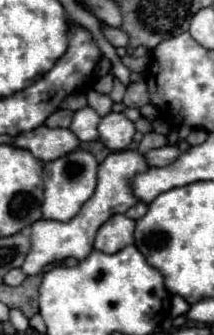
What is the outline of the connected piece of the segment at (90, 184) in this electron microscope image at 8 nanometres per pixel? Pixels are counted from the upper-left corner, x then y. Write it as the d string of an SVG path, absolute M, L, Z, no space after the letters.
M76 149L60 159L54 159L44 165L44 203L42 203L42 215L44 219L54 221L70 221L80 207L92 197L96 189L96 171L98 161L90 151Z

